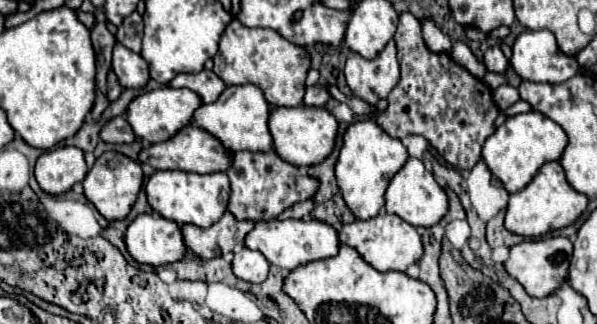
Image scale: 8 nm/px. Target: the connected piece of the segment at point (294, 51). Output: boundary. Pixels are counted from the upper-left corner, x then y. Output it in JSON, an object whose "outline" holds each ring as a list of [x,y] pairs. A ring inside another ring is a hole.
{"outline":[[[237,18],[225,28],[219,52],[213,58],[213,72],[225,84],[255,84],[271,106],[299,106],[303,102],[309,68],[311,58],[303,46],[297,46],[267,28],[247,28]]]}

